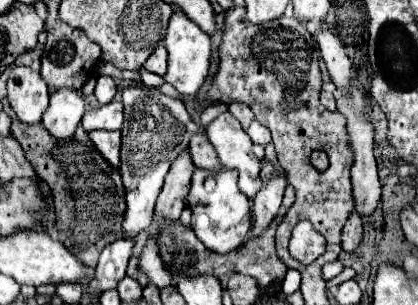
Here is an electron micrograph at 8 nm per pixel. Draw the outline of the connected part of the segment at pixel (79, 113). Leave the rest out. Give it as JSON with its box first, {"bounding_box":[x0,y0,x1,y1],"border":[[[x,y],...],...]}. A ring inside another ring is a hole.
{"bounding_box":[42,88,84,140],"border":[[[70,88],[56,90],[50,94],[50,106],[42,116],[42,126],[58,140],[72,138],[76,126],[84,116],[84,100]]]}

